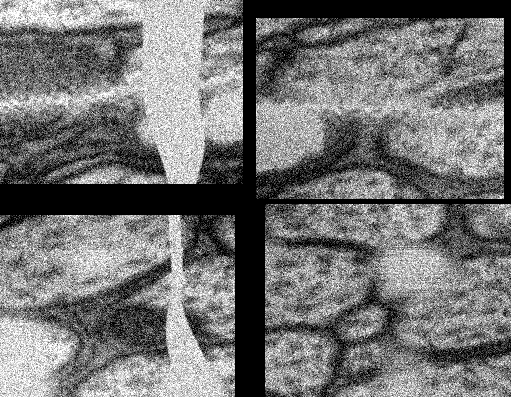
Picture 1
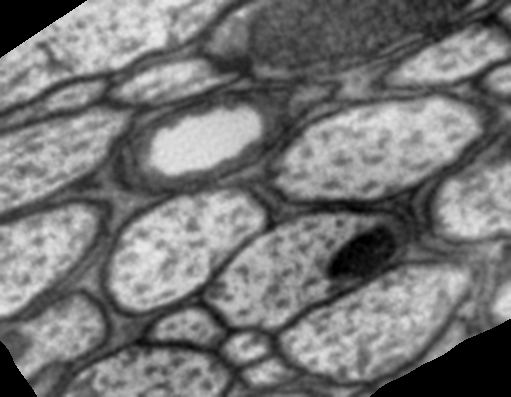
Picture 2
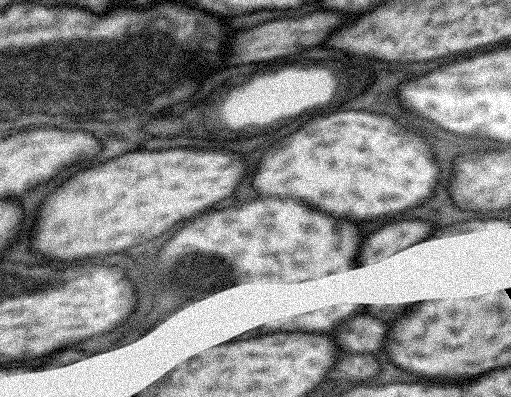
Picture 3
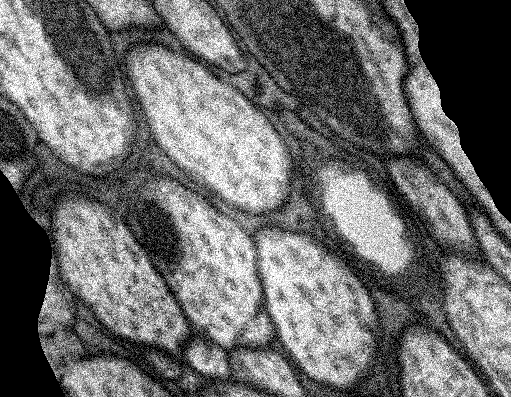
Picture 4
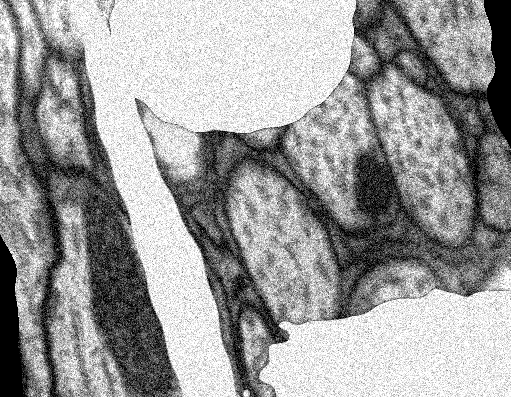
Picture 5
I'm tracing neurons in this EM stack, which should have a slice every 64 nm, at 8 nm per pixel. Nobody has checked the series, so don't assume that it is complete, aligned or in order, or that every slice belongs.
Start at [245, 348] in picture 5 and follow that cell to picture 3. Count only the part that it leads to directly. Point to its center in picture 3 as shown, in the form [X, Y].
[31, 154]

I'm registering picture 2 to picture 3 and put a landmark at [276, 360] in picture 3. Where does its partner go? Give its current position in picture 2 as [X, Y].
[323, 334]

